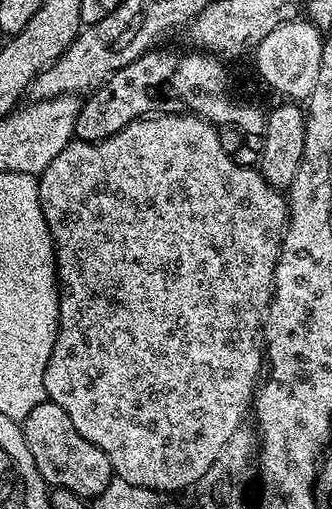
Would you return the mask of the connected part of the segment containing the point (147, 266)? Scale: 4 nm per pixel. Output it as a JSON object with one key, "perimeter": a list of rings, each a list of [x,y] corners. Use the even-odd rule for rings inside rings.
{"perimeter":[[[164,114],[139,118],[100,142],[72,140],[45,168],[39,179],[39,199],[51,238],[55,241],[55,270],[59,273],[59,327],[49,364],[45,368],[45,392],[73,420],[73,428],[97,444],[109,456],[113,474],[160,492],[194,487],[209,472],[213,460],[229,441],[229,436],[244,425],[243,413],[248,413],[265,366],[261,346],[263,319],[271,293],[275,290],[275,269],[279,259],[279,244],[287,224],[286,197],[265,181],[255,166],[237,164],[225,152],[215,127],[196,114]]]}

